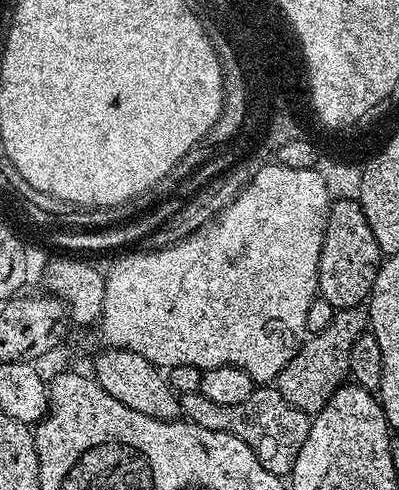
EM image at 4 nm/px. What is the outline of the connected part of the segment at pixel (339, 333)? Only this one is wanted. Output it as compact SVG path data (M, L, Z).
M363 305L337 310L330 328L322 328L322 332L305 337L300 351L290 360L290 364L286 364L286 368L282 368L280 377L275 379L275 389L280 390L284 399L294 404L294 408L309 416L316 415L334 391L345 385L349 377L350 348L354 348L354 340L365 334L369 326L368 311Z

